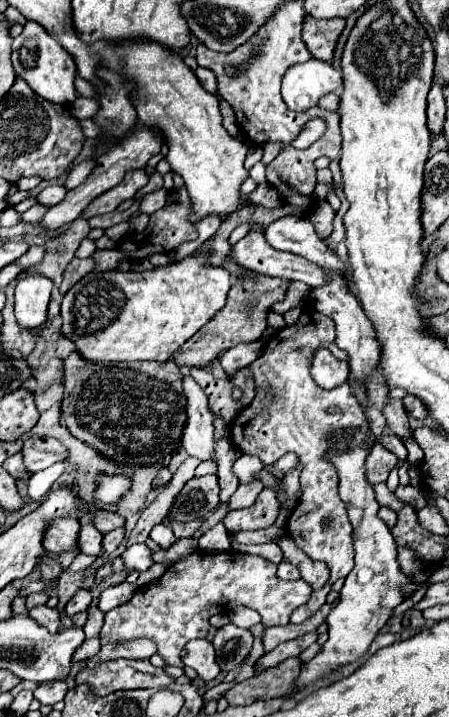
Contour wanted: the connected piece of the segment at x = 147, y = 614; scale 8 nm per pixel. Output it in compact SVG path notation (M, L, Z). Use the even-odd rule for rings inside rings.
M199 550L167 568L159 580L139 588L129 602L109 610L99 640L101 644L113 644L147 638L157 644L157 654L169 666L183 668L183 646L193 638L207 636L213 614L233 610L235 606L249 606L261 614L265 626L287 626L293 610L309 600L309 592L305 580L285 582L277 578L275 564L263 556Z

